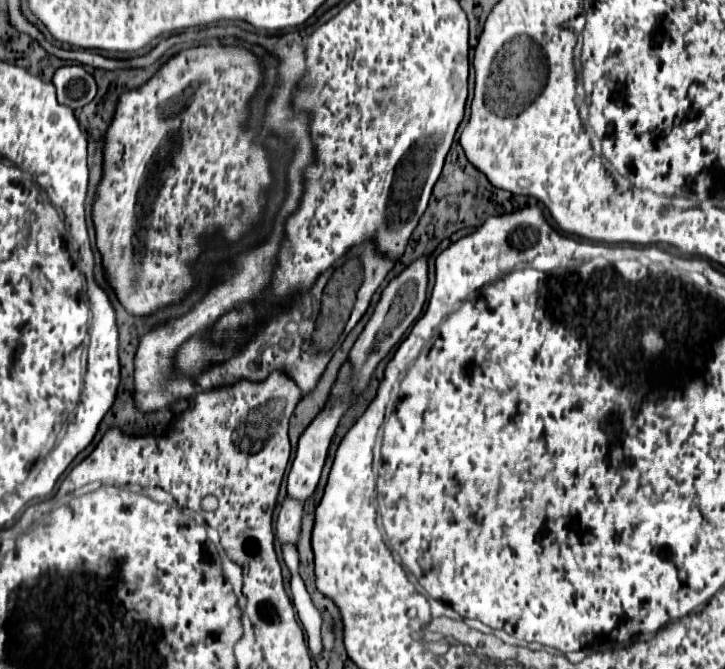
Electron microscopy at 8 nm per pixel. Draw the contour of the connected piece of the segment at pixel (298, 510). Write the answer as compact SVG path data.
M286 496L276 520L276 534L280 544L298 546L302 532L302 518L304 518L304 502Z

